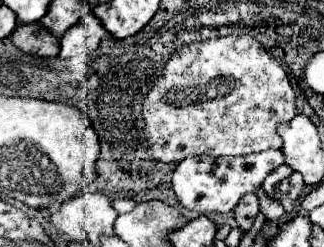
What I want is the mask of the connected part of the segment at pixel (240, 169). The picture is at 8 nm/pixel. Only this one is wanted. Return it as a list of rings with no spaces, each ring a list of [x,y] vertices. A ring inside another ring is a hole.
[[[266,151],[266,153],[252,153],[244,157],[188,157],[174,169],[172,187],[176,191],[176,197],[182,207],[198,213],[214,211],[214,213],[228,213],[238,205],[240,197],[244,193],[254,193],[258,185],[266,179],[270,171],[274,171],[278,165],[284,163],[284,157],[280,151]]]

